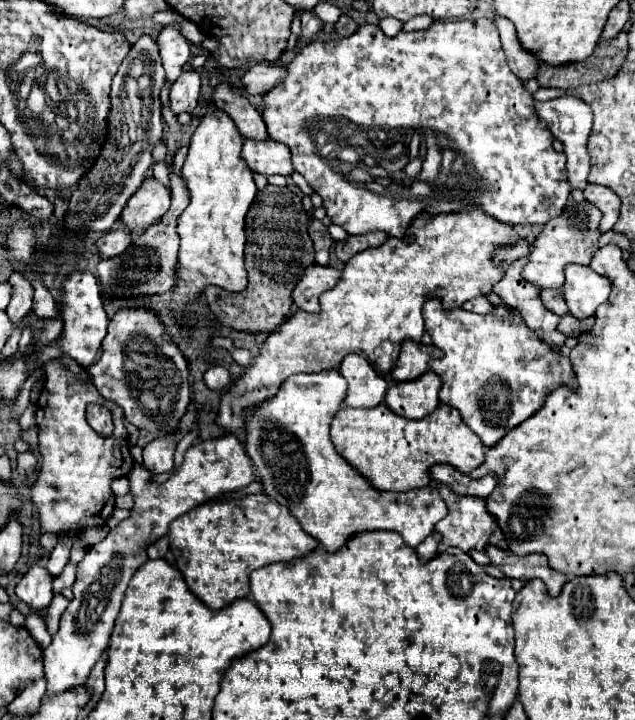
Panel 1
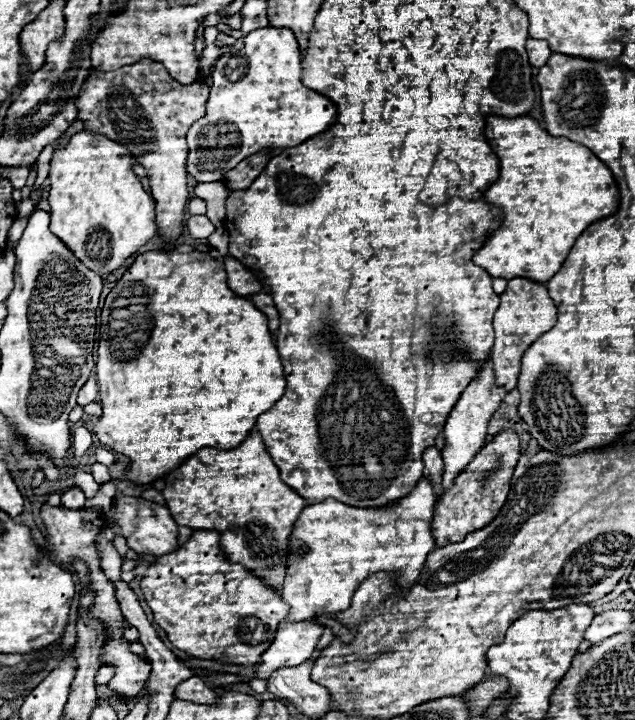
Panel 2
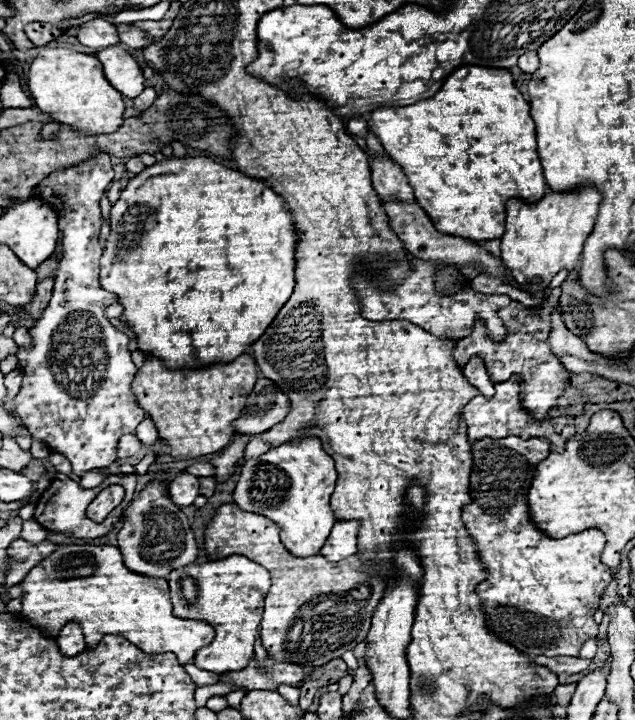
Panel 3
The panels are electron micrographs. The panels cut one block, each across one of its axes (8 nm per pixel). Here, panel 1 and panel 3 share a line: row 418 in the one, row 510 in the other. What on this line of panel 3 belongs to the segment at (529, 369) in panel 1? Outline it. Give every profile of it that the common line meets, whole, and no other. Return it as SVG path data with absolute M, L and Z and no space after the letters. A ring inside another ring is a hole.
M508 436L502 440L482 438L472 444L474 468L470 476L470 496L472 504L464 506L462 520L466 530L472 534L478 556L488 568L488 578L478 584L476 594L482 598L482 610L490 624L490 630L516 646L528 656L578 656L582 644L598 634L598 624L594 622L594 612L598 610L600 596L608 586L612 572L600 562L600 552L606 538L600 530L584 530L580 534L570 534L566 538L554 540L544 536L528 518L526 494L534 478L534 470L540 460L550 454L550 442L544 438L522 440L518 436Z

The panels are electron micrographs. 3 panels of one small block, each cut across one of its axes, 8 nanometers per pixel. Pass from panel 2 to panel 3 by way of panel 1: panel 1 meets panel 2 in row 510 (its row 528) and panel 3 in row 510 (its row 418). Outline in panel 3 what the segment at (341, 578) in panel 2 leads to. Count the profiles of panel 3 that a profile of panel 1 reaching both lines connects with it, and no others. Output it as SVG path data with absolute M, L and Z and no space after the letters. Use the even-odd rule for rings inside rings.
M318 438L294 440L270 452L246 460L234 490L234 502L262 514L280 526L280 540L294 556L314 556L324 546L336 518L330 508L330 494L336 486L336 462L322 450Z

